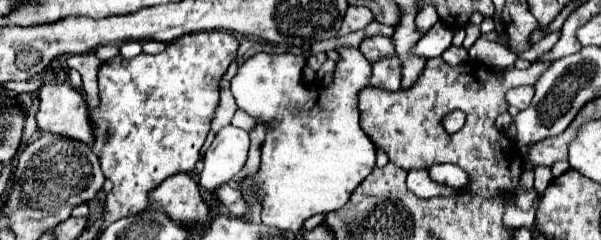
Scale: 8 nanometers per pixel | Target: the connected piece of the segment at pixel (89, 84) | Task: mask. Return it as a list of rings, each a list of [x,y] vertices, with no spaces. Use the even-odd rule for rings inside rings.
[[[94,53],[70,55],[66,61],[69,69],[76,69],[82,75],[82,87],[86,93],[86,101],[90,107],[98,107],[98,83],[96,73],[100,67],[100,59]]]

